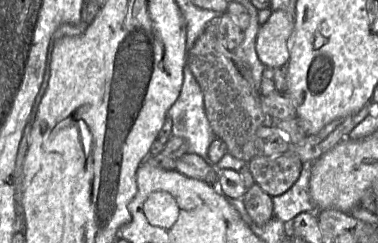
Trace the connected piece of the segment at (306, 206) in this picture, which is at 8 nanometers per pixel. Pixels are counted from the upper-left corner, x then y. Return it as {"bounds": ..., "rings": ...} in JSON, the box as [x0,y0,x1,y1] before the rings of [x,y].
{"bounds":[272,162,318,223],"rings":[[[303,162],[301,174],[294,185],[285,193],[272,197],[274,215],[284,223],[293,220],[302,212],[317,213],[318,209],[309,193],[309,182],[315,162]]]}

